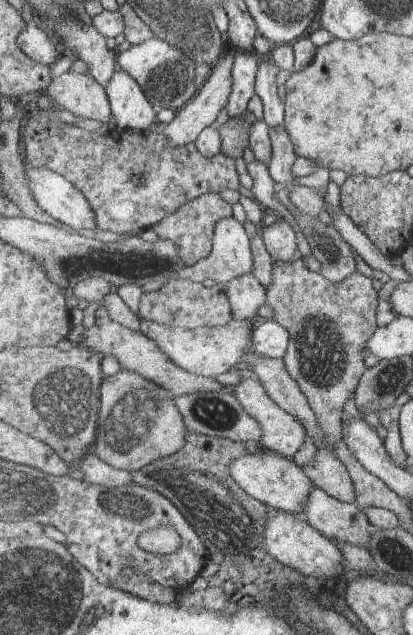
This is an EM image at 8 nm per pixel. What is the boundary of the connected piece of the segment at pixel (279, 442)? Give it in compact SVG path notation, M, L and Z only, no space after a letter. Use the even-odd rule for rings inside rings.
M238 368L240 381L234 386L233 392L237 402L242 408L262 427L263 437L259 440L258 446L261 449L268 449L283 457L293 459L293 456L301 450L305 442L306 429L303 424L289 412L286 412L271 396L265 391L259 378L252 370L240 370Z

